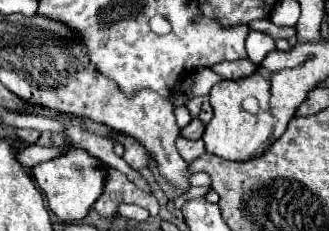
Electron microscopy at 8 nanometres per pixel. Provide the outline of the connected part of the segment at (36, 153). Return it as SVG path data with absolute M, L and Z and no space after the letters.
M32 146L32 148L26 148L24 152L18 152L18 160L22 166L26 168L32 168L40 162L46 162L46 160L52 160L56 158L58 154L62 154L62 148L64 146L48 146L48 148L40 148L40 146Z

